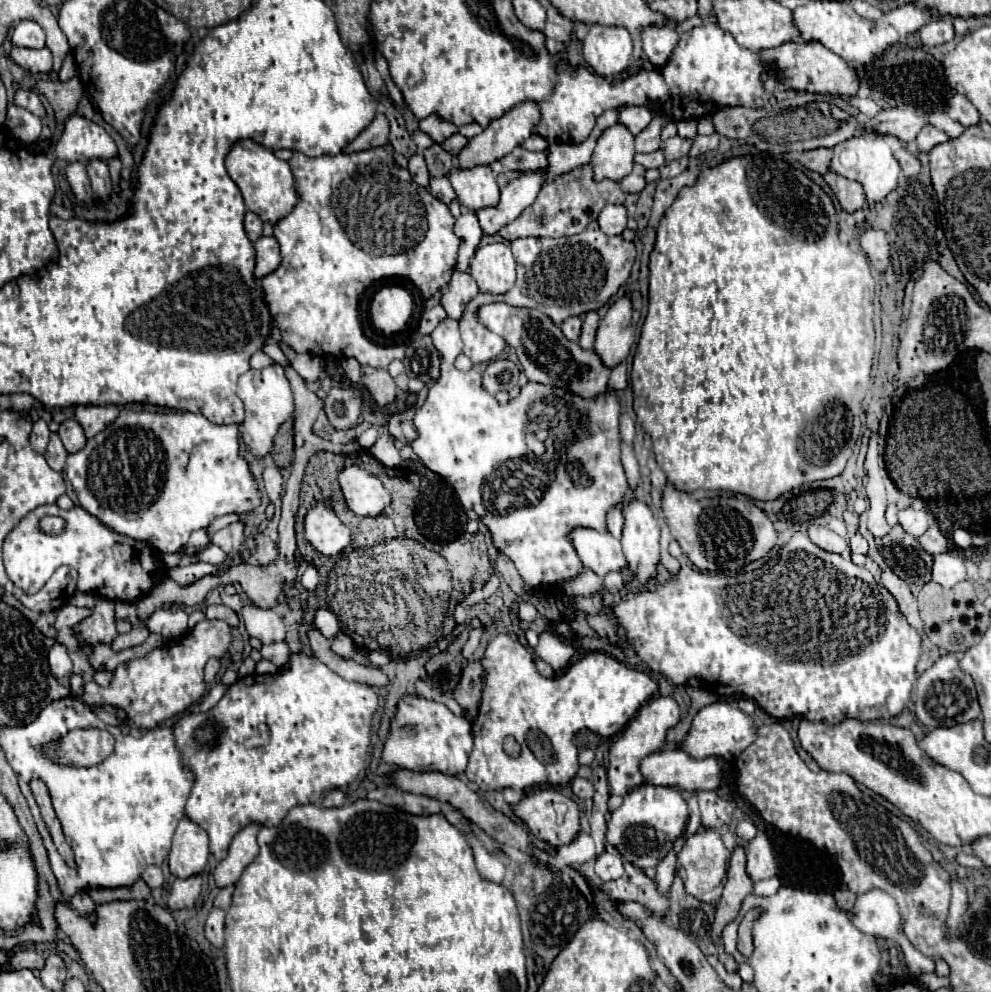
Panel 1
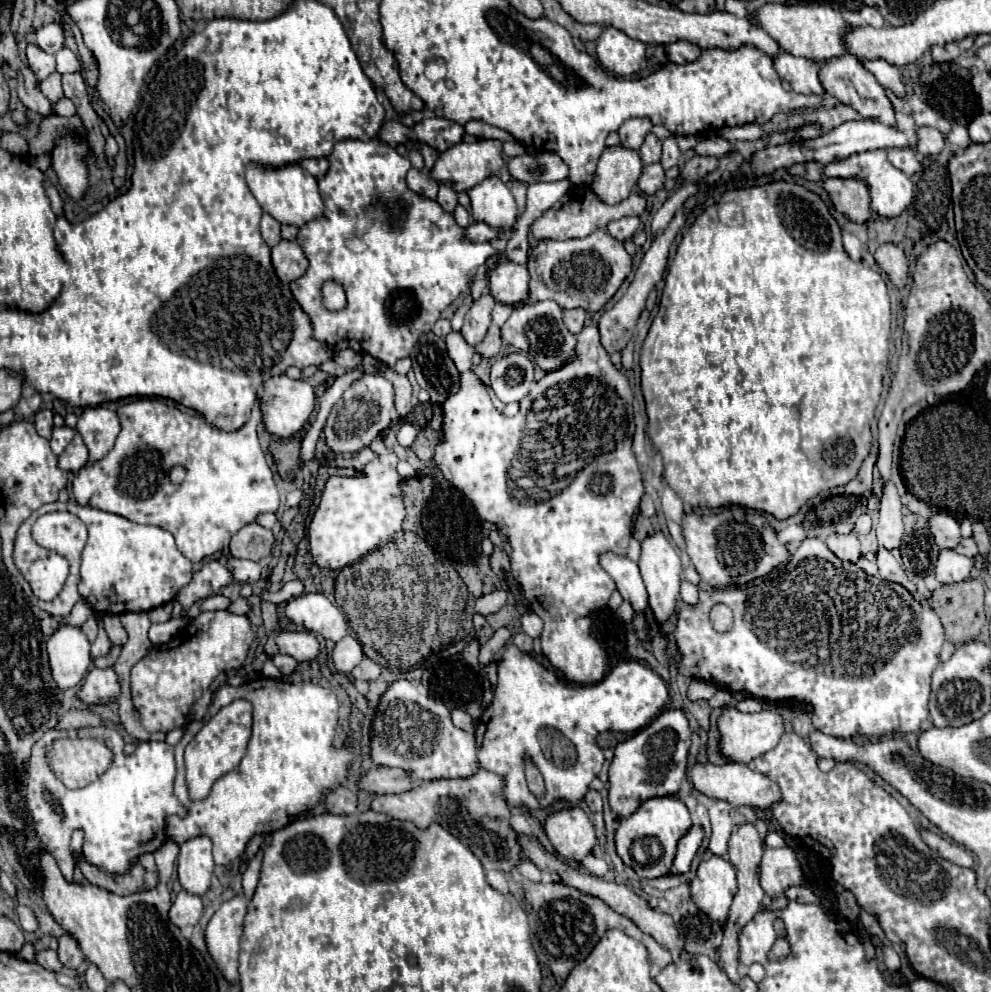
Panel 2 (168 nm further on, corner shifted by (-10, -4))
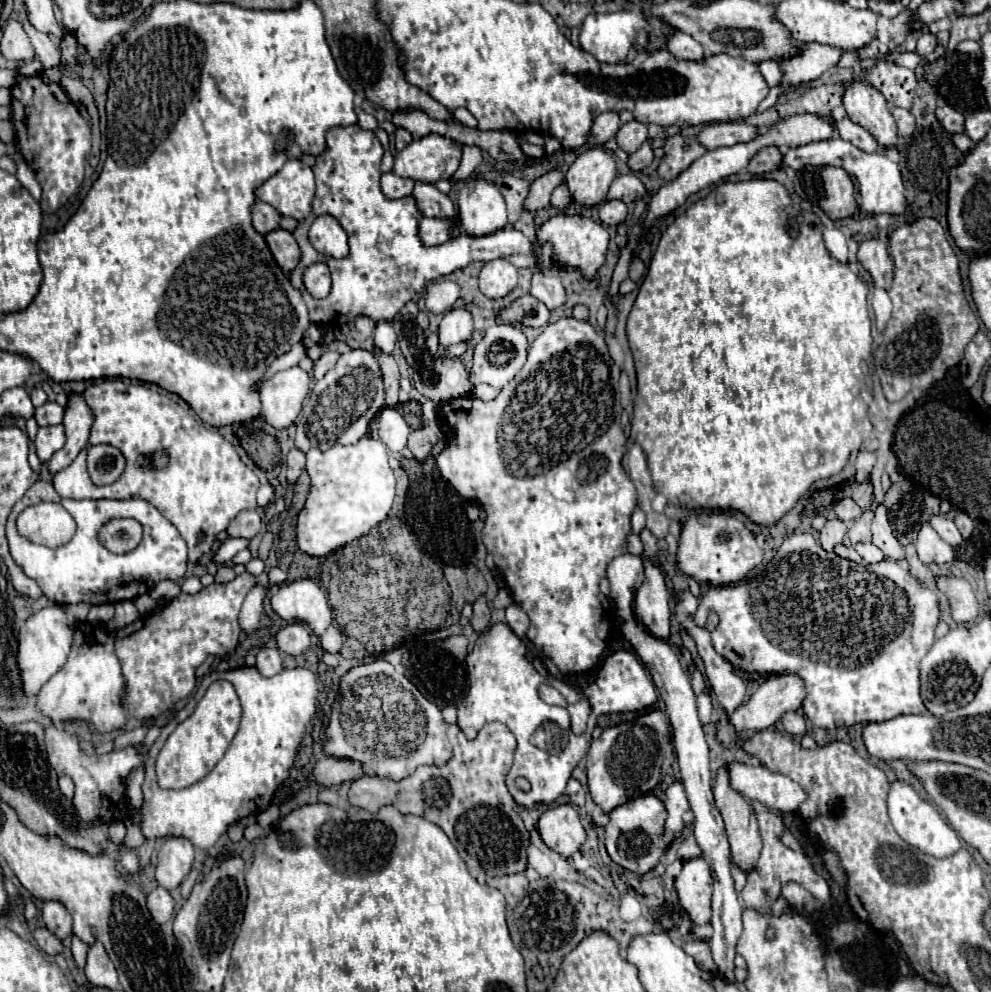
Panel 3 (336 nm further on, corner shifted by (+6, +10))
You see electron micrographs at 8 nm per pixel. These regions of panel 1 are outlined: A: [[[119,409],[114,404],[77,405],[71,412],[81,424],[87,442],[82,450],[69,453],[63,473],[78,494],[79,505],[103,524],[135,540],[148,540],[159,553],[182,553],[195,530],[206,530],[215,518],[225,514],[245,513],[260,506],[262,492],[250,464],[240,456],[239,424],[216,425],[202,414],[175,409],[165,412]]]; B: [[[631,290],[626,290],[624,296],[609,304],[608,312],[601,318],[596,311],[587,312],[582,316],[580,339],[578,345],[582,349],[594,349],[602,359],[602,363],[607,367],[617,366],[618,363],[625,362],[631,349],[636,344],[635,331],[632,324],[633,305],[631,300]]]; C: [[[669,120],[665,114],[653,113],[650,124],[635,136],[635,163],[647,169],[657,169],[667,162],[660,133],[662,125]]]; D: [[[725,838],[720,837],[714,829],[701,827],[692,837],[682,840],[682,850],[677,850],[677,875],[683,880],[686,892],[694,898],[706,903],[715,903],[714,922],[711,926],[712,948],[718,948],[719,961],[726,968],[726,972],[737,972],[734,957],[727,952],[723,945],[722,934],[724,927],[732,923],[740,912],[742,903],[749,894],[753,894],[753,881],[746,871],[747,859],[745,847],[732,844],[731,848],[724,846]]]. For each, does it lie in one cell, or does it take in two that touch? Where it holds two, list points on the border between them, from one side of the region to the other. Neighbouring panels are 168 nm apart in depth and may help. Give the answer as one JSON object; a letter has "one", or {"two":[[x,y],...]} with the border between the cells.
{"A":{"two":[[119,412],[114,421],[96,435],[87,439]]},"B":{"two":[[600,317],[595,330],[593,348]]},"C":{"two":[[662,145],[649,153],[635,153]]},"D":{"two":[[731,848],[726,880],[717,903]]}}

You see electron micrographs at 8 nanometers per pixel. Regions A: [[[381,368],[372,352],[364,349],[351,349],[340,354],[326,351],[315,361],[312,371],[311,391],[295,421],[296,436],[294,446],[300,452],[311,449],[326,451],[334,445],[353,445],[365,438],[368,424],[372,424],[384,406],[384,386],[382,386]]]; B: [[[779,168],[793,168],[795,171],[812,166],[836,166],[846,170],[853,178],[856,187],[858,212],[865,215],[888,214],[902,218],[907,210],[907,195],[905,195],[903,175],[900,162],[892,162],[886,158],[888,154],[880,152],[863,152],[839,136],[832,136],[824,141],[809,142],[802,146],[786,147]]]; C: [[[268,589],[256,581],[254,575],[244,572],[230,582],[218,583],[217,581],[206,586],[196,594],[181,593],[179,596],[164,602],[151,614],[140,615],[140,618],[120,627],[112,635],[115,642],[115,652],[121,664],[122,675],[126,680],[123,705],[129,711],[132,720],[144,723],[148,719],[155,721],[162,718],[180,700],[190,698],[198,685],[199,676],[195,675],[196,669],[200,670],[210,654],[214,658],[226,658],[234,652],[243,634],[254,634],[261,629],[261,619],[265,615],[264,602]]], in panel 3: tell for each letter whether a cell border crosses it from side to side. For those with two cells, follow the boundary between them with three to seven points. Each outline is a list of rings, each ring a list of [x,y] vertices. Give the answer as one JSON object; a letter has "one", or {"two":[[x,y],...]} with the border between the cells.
{"A":{"two":[[341,354],[331,368],[314,381]]},"B":"one","C":{"two":[[256,581],[247,591],[237,615],[238,625],[243,633]]}}

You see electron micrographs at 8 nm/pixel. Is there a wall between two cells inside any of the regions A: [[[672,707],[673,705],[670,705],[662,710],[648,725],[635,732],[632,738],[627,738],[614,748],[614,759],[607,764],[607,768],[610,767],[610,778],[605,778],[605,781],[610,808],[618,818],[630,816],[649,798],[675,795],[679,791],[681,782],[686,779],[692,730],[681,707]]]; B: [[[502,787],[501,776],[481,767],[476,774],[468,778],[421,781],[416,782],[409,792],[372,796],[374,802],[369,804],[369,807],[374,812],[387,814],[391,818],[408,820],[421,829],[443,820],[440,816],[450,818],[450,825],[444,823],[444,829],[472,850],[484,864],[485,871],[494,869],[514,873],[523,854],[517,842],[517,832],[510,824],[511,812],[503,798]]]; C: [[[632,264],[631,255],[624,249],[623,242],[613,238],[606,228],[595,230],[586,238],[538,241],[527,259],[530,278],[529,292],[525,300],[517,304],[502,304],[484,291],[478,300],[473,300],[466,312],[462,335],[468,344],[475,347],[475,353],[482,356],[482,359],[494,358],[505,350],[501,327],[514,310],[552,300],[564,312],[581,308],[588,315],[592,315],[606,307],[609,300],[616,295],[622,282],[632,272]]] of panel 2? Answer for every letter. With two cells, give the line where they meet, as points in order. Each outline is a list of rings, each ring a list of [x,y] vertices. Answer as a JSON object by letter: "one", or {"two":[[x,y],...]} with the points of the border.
{"A":"one","B":"one","C":{"two":[[495,301],[491,309],[490,322],[487,329],[475,347]]}}

